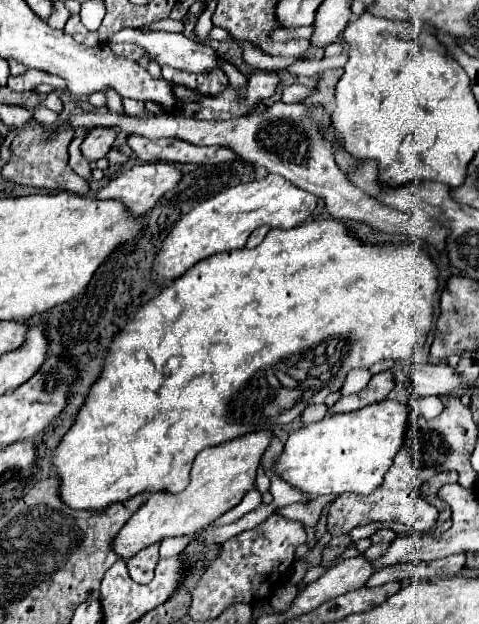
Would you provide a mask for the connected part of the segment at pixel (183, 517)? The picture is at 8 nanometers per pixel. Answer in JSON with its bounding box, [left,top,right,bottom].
[113,430,271,560]

